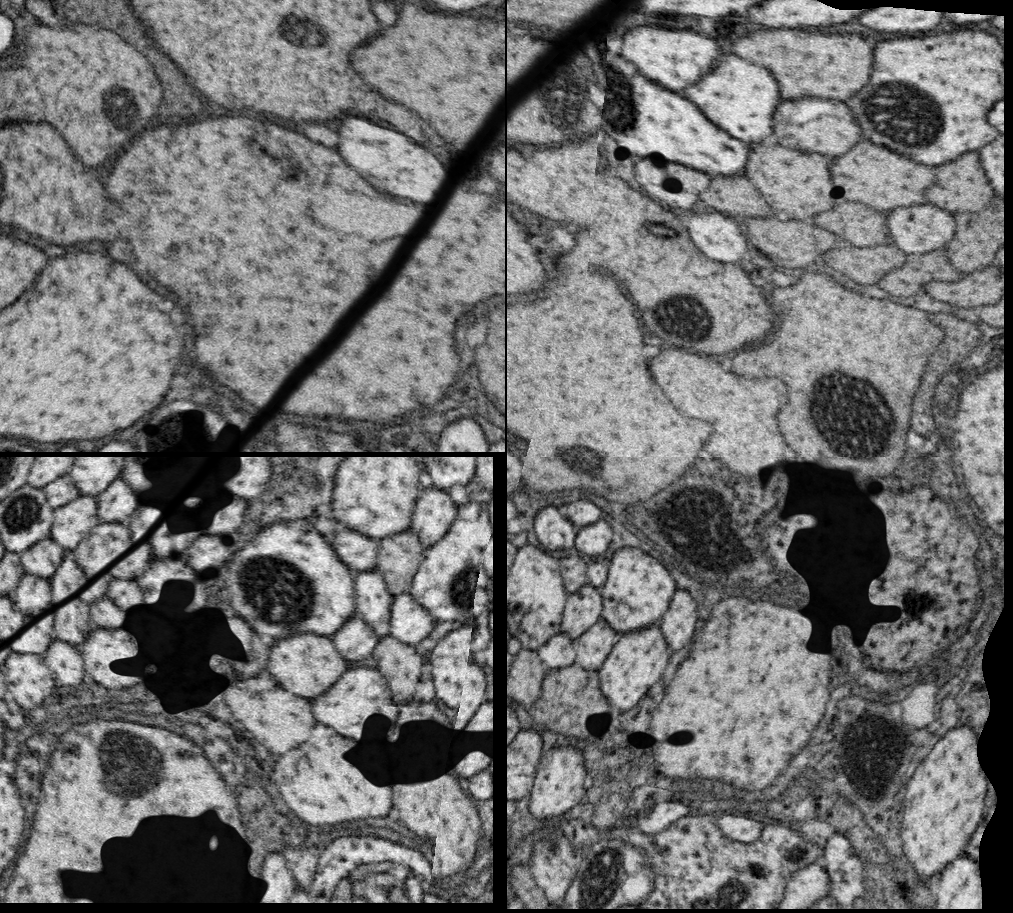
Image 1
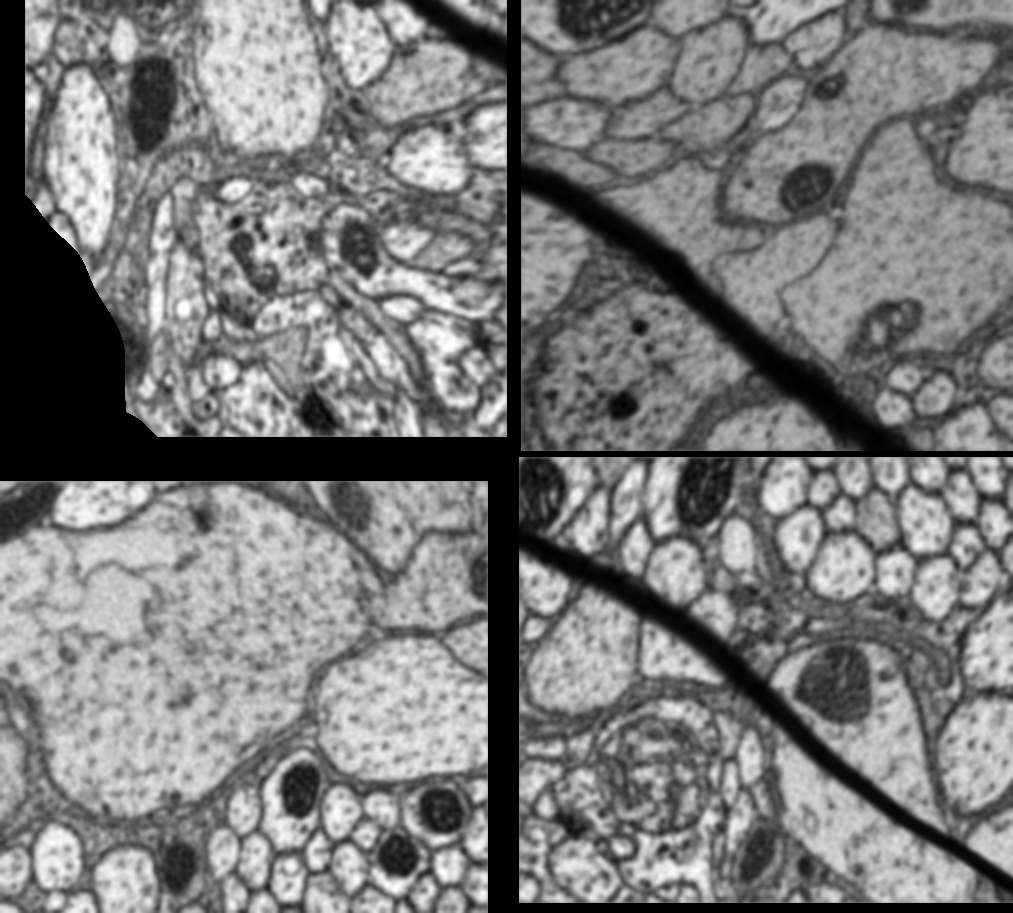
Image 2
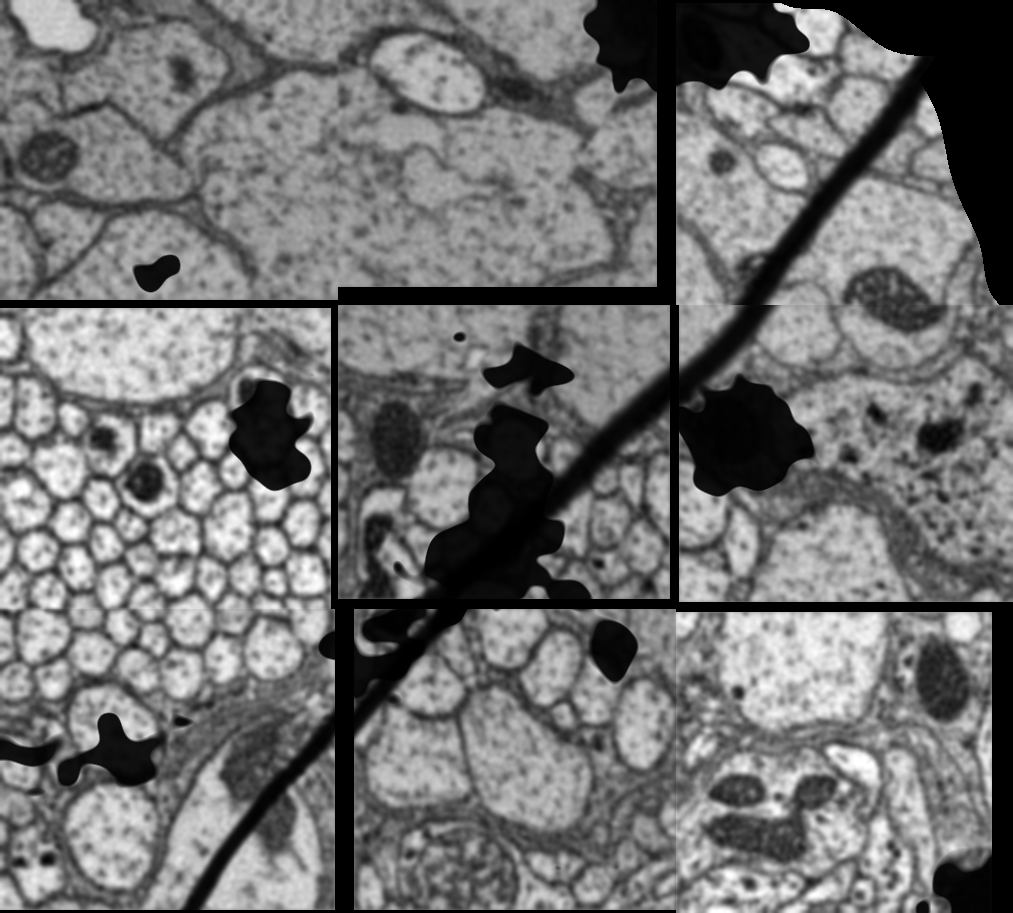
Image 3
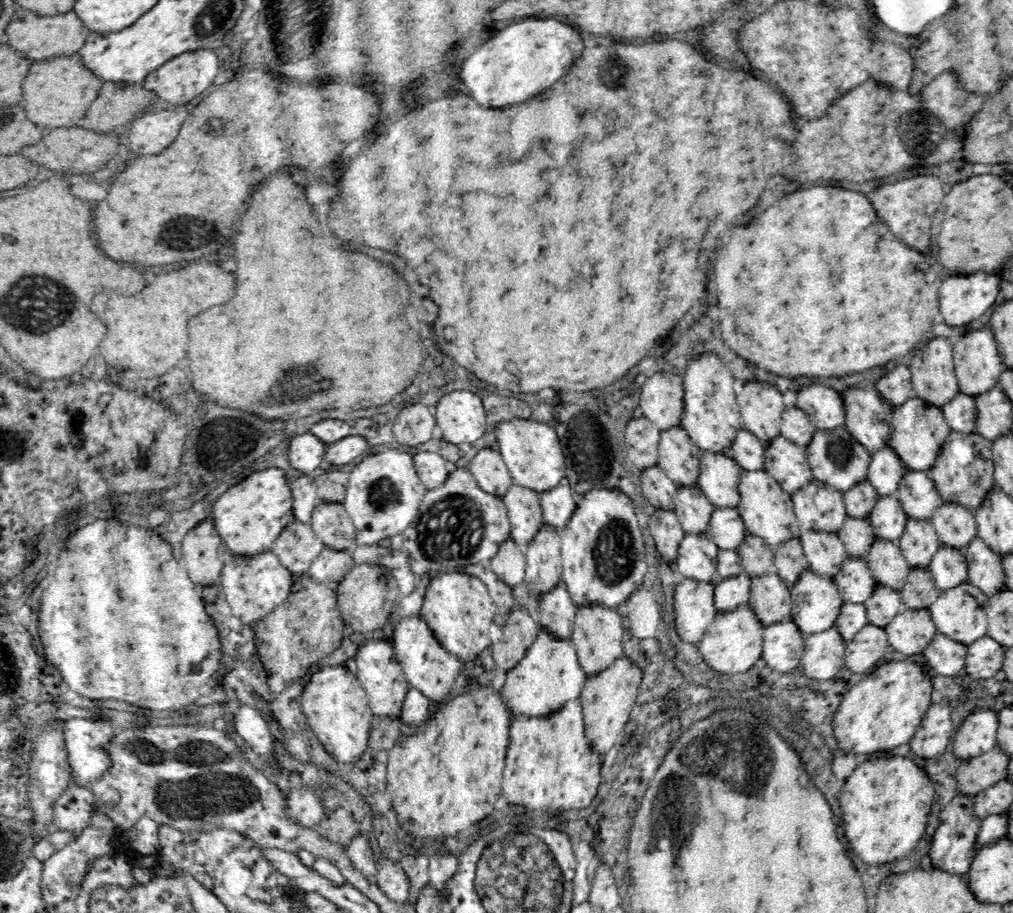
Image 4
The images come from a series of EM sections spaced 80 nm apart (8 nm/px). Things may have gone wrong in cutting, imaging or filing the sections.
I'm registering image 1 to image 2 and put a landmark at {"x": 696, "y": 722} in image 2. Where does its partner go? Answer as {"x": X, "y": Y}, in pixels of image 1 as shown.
{"x": 338, "y": 864}

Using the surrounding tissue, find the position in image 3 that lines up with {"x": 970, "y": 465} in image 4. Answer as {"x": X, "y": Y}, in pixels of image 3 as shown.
{"x": 13, "y": 500}

